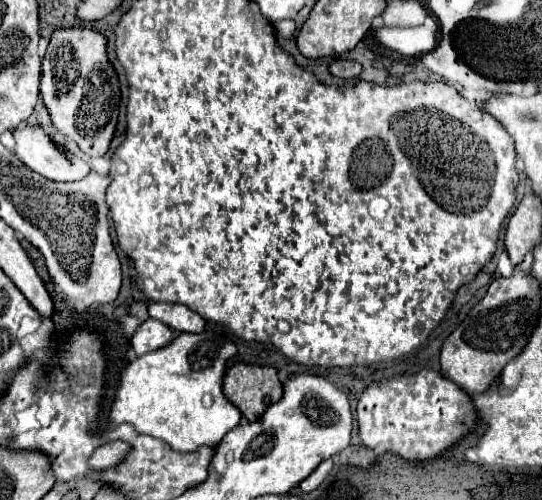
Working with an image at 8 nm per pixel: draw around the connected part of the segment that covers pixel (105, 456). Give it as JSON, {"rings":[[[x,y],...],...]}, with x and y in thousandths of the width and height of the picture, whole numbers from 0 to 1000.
{"rings":[[[203,882],[203,886],[188,886],[177,906],[166,910],[162,918],[162,934],[177,938],[181,946],[196,942],[196,938],[214,938],[244,902],[244,890],[236,890],[232,882]]]}

